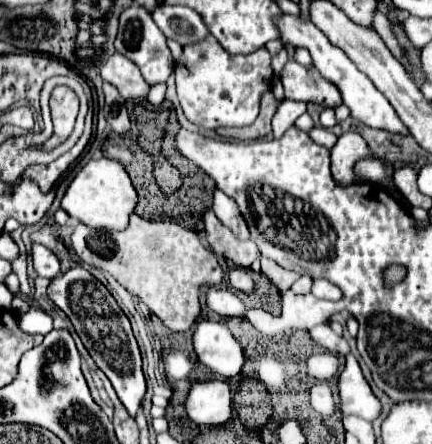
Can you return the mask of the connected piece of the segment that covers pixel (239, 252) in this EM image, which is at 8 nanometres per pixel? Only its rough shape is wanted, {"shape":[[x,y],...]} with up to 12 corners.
{"shape":[[212,209],[202,215],[216,255],[250,267],[256,243],[238,239]]}

